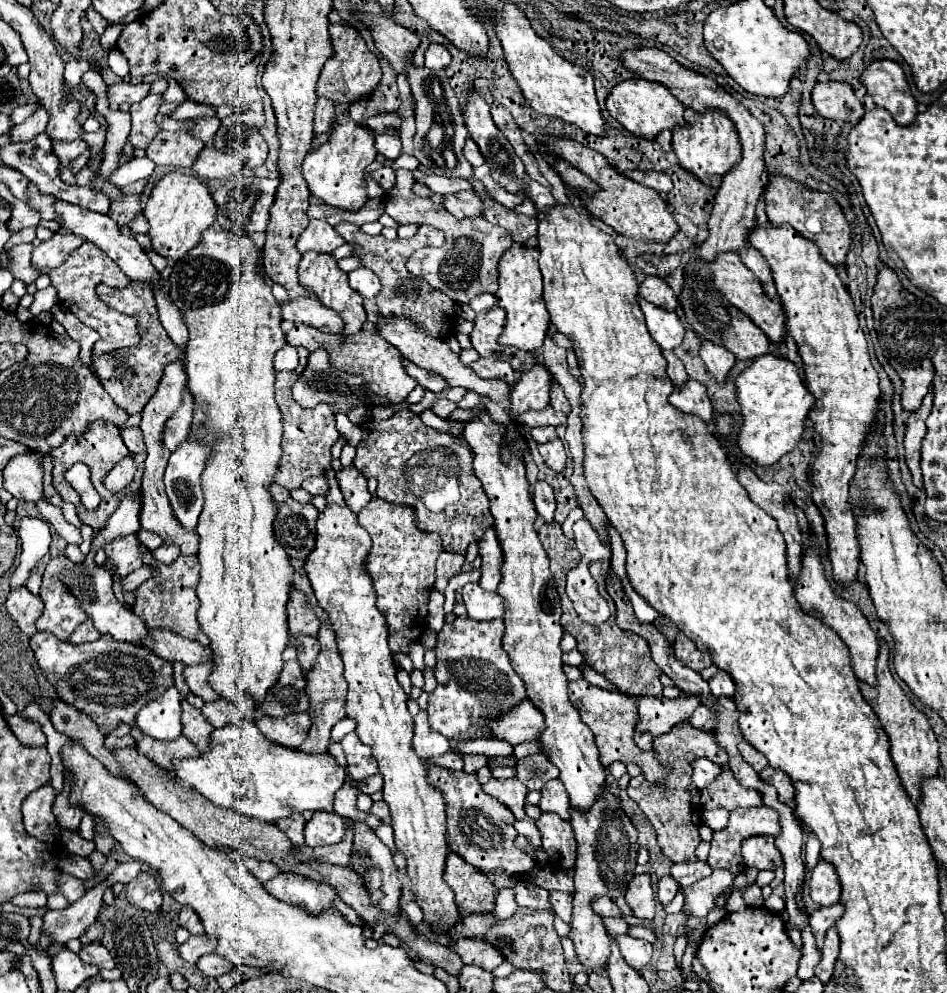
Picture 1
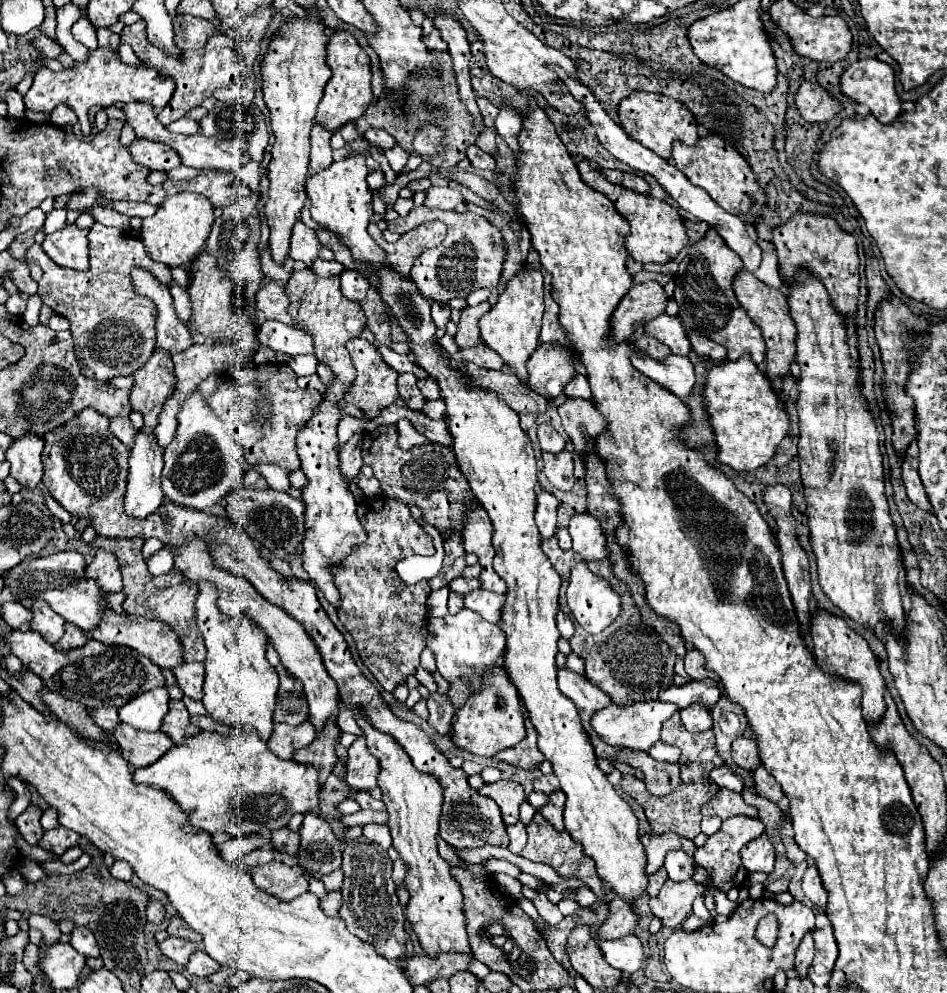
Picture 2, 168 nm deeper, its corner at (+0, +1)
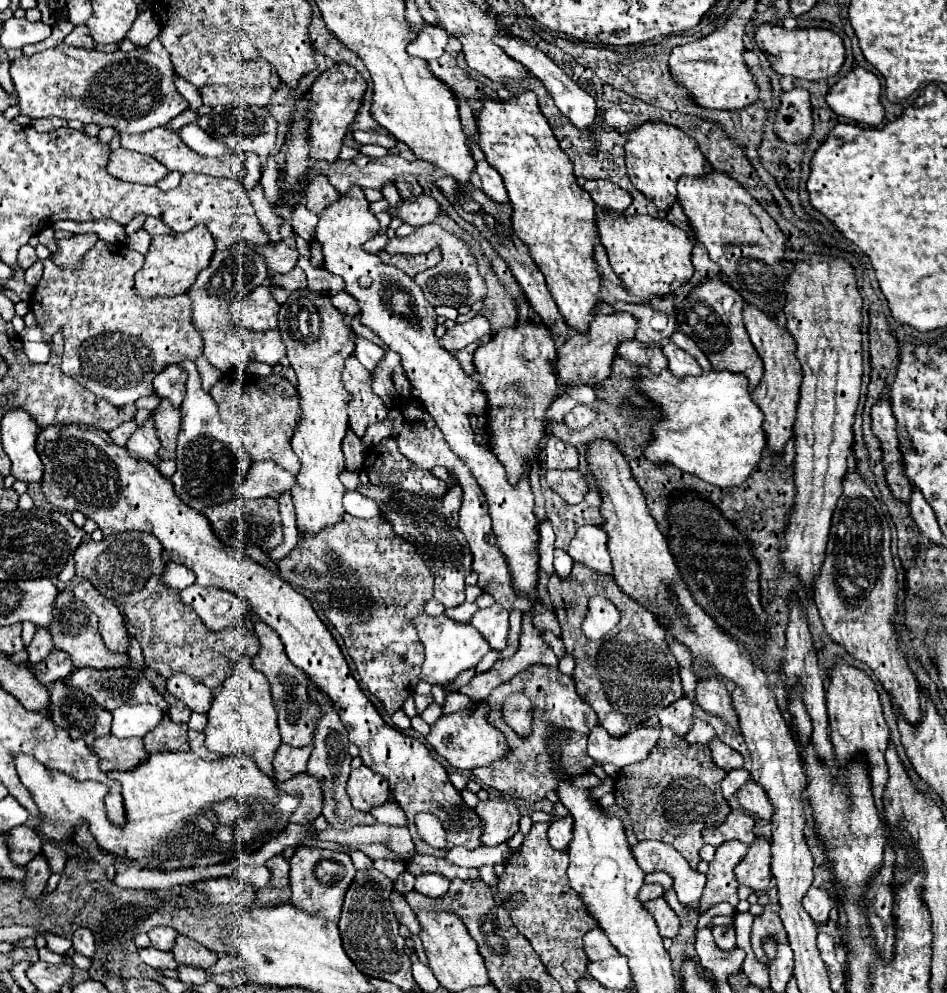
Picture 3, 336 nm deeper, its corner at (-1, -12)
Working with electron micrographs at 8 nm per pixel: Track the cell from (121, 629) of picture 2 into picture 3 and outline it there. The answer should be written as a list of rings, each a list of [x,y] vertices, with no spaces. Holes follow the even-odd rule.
[[[62,588],[58,592],[56,598],[56,606],[52,608],[52,614],[56,616],[56,620],[52,620],[52,624],[46,626],[46,630],[52,636],[54,648],[68,652],[74,668],[96,668],[96,670],[104,670],[104,668],[118,668],[118,666],[128,666],[130,656],[128,654],[112,654],[98,632],[98,618],[96,614],[90,612],[90,608],[82,602],[76,600],[76,596],[72,594],[72,590]]]

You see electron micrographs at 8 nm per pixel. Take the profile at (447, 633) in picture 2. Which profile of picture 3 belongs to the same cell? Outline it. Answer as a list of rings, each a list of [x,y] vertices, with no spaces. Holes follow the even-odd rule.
[[[420,614],[414,620],[414,628],[426,650],[426,660],[422,666],[420,680],[424,680],[428,684],[434,684],[434,682],[444,684],[450,678],[456,678],[464,668],[476,668],[478,662],[482,660],[482,656],[486,652],[490,652],[488,642],[480,636],[480,632],[476,632],[476,628],[472,628],[472,624],[462,624],[462,622],[450,620],[446,614],[438,616],[438,618]]]

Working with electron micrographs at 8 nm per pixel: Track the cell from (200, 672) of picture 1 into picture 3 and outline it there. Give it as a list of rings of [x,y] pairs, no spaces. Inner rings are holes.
[[[174,674],[166,680],[166,688],[172,696],[182,700],[192,712],[206,714],[212,702],[212,690],[198,682],[196,678],[190,678],[186,674]]]

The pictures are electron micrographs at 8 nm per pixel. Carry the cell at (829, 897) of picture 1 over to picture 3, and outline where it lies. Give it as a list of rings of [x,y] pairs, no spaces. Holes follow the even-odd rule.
[[[810,886],[808,888],[808,892],[806,892],[806,896],[802,898],[802,906],[804,906],[804,910],[808,910],[808,914],[810,914],[810,918],[816,922],[816,924],[824,924],[824,922],[828,922],[828,918],[830,918],[830,910],[834,908],[834,898],[826,892],[826,890],[822,890],[822,888],[814,888],[814,886]]]

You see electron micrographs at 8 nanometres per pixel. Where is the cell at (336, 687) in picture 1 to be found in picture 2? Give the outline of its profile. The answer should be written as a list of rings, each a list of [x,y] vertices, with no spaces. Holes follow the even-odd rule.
[[[329,719],[323,725],[323,731],[315,737],[315,741],[299,751],[295,751],[293,759],[299,763],[311,763],[319,769],[319,783],[323,785],[329,777],[333,765],[337,763],[335,755],[335,741],[341,735],[341,729],[337,725],[337,719]]]

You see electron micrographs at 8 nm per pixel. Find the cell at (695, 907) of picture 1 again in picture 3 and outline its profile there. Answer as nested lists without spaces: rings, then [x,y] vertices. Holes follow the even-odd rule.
[[[656,898],[656,900],[646,902],[646,910],[654,916],[662,938],[674,938],[674,936],[678,934],[678,916],[676,916],[676,912],[666,904],[664,898]]]

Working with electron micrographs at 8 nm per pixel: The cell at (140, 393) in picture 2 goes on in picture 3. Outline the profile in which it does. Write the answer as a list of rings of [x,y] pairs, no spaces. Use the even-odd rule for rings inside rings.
[[[160,400],[160,406],[152,416],[156,422],[156,436],[162,442],[162,448],[158,450],[158,458],[174,460],[176,458],[176,436],[180,428],[180,410],[176,410],[168,400]]]

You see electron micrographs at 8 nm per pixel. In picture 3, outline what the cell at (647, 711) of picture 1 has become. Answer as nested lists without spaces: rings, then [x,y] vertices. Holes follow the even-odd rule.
[[[594,726],[588,734],[588,756],[598,764],[614,764],[624,768],[628,764],[644,760],[654,748],[660,736],[660,728],[632,728],[622,738],[612,738],[604,728]]]

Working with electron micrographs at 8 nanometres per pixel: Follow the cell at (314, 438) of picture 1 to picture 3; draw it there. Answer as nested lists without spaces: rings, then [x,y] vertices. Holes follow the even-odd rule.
[[[244,370],[222,374],[222,378],[210,388],[210,396],[216,400],[220,418],[228,426],[228,440],[238,452],[248,452],[252,460],[274,460],[280,468],[298,474],[298,456],[290,446],[290,438],[300,418],[300,398],[288,380],[280,376],[252,376]]]

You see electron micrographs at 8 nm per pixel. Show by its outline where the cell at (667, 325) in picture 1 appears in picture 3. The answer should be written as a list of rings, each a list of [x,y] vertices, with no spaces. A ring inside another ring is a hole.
[[[672,342],[664,344],[664,354],[668,358],[668,368],[676,376],[684,378],[684,376],[700,376],[702,374],[702,368],[696,364],[696,360],[688,352],[680,350],[676,344],[672,344]]]

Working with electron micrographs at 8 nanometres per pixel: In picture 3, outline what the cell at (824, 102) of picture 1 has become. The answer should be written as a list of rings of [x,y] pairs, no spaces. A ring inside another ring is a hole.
[[[792,88],[780,96],[774,134],[788,144],[806,142],[812,134],[810,94],[804,88]]]

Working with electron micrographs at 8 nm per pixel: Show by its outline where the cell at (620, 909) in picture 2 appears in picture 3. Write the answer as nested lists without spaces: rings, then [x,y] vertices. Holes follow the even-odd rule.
[[[594,928],[590,930],[586,936],[584,936],[584,952],[588,956],[590,962],[598,962],[598,960],[606,960],[606,958],[612,958],[616,956],[618,952],[612,950],[612,944],[606,940],[604,932],[600,928]]]

